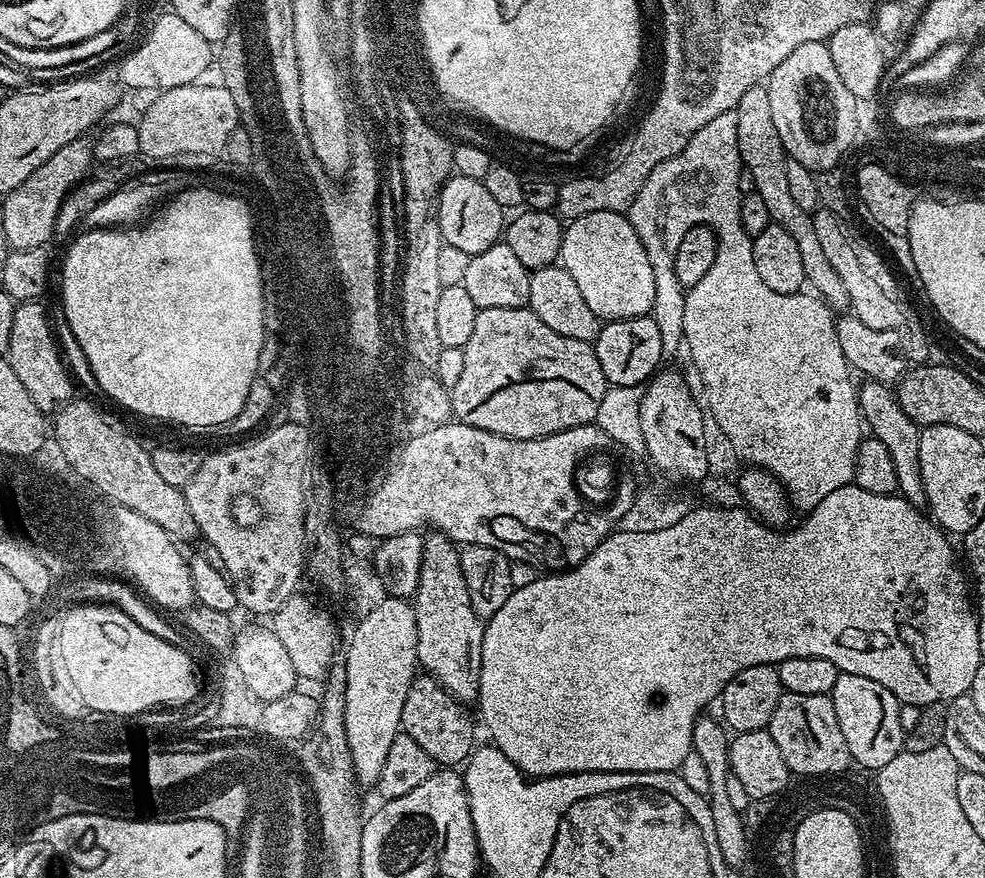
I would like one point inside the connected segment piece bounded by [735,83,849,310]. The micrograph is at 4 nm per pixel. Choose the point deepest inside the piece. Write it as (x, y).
(762, 154)

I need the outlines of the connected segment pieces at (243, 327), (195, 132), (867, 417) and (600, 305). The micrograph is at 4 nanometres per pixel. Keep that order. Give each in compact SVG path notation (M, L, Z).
M193 186L176 193L143 226L81 231L81 236L69 246L68 253L64 256L64 273L60 276L60 296L64 299L62 307L66 322L69 323L70 330L86 354L86 361L90 364L90 370L97 379L101 393L105 392L114 403L121 404L122 407L129 408L140 416L149 416L152 420L169 420L172 424L185 424L188 428L231 425L238 410L242 410L242 402L246 402L246 394L250 394L250 386L258 378L260 351L264 338L263 316L257 304L254 266L248 253L246 238L246 226L249 222L248 208L238 197L231 196L228 192L215 192L212 188Z
M197 82L163 89L148 104L136 124L139 155L153 160L164 170L197 170L208 168L224 152L224 147L238 132L240 112L230 90L219 83Z
M865 379L863 383L858 388L860 415L867 431L868 428L872 431L869 432L871 439L882 442L882 446L886 446L890 453L894 462L894 475L898 477L896 486L899 495L916 508L927 509L926 486L922 486L922 462L918 458L921 425L915 424L910 414L902 410L902 406L896 401L895 391L889 385L870 379Z
M623 212L586 214L565 227L559 263L574 278L586 306L601 321L649 315L654 306L654 277L646 250Z

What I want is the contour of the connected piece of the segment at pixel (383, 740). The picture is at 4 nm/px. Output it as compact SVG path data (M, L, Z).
M388 596L387 603L364 620L360 631L347 637L346 643L346 682L345 682L345 732L349 744L350 758L353 760L355 783L374 786L382 774L390 742L400 733L402 706L406 706L406 694L418 675L418 626L411 603L403 596Z

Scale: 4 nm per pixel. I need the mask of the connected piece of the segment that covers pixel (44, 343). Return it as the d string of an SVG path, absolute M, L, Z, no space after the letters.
M40 300L17 303L14 310L14 326L10 330L10 346L6 355L10 366L14 366L14 374L18 374L22 386L26 386L26 394L34 398L34 406L38 406L45 414L52 414L73 399L74 380L66 367L61 347L54 335L49 309L44 309L42 305Z

